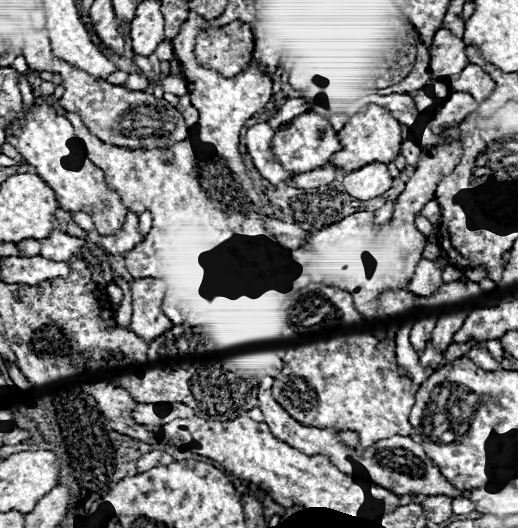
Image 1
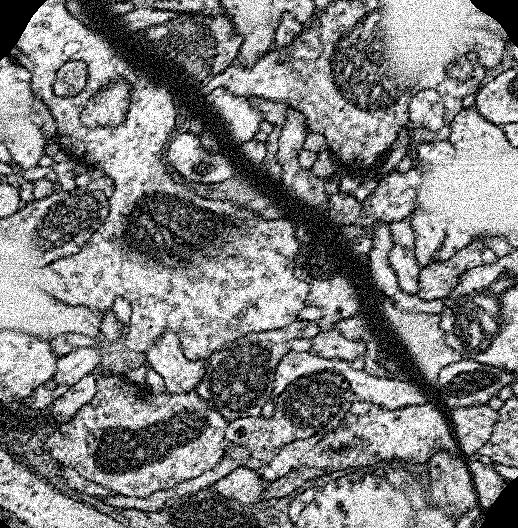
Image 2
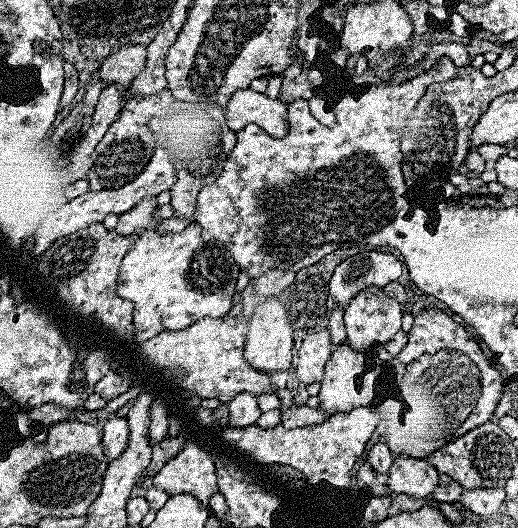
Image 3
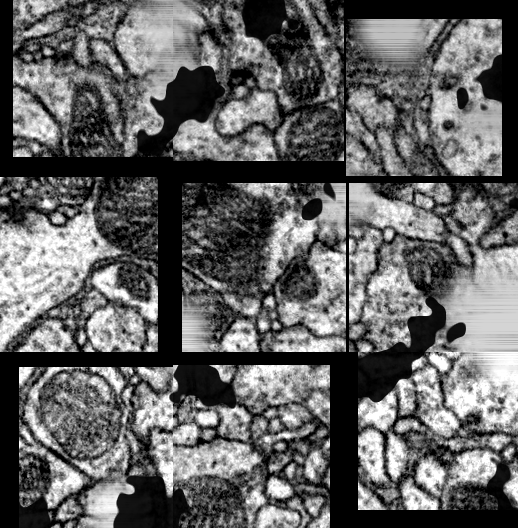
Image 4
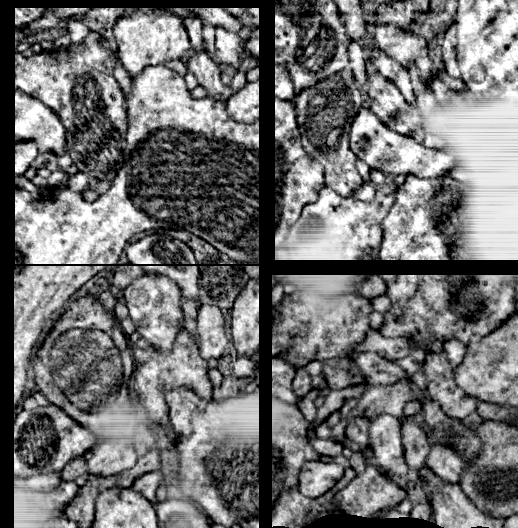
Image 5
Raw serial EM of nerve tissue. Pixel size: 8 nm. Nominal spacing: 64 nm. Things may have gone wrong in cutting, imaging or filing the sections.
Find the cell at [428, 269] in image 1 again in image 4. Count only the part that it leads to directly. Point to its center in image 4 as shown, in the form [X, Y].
[291, 416]

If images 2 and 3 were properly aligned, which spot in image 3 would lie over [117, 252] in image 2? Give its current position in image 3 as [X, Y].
[371, 161]

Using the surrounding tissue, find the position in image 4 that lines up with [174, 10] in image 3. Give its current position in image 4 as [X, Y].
[337, 9]

